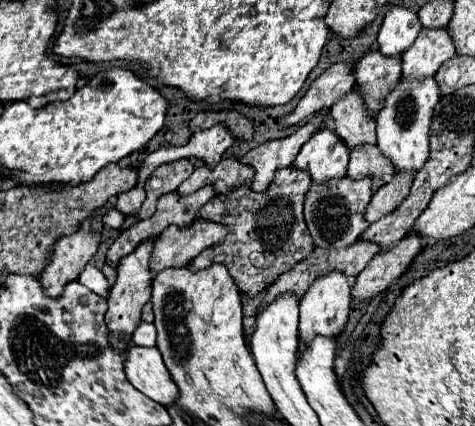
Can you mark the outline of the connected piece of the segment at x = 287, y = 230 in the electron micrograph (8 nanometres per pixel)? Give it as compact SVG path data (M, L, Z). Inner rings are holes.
M287 166L283 170L277 170L275 180L265 192L255 192L243 184L239 190L231 190L231 194L217 194L203 206L203 210L197 212L197 218L223 222L231 226L229 234L225 236L223 244L215 244L191 260L191 268L201 270L213 262L225 264L241 292L247 292L249 296L261 292L279 274L291 270L291 266L307 258L307 254L311 254L311 248L315 248L303 220L303 200L309 184L311 178L307 178L303 170Z

